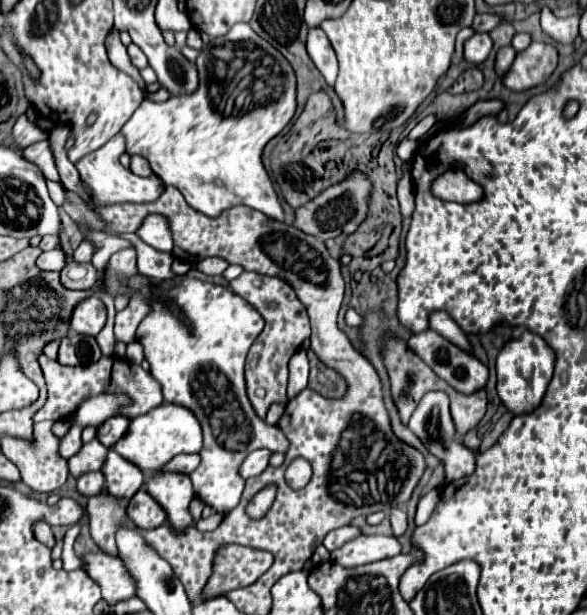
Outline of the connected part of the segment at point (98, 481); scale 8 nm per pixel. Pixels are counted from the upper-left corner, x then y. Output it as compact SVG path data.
M85 472L77 478L77 490L81 496L99 496L105 492L105 478L101 472Z

